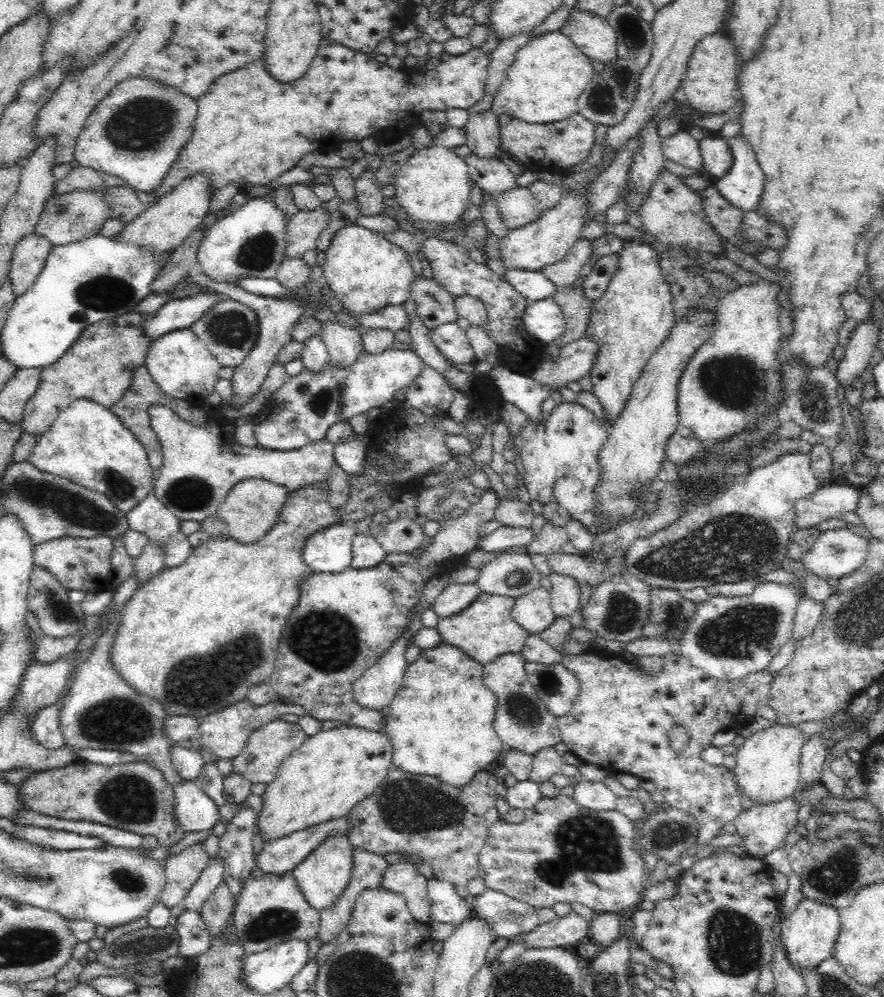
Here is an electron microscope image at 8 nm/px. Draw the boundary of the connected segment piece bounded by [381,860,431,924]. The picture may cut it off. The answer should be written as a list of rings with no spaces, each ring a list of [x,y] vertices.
[[[397,860],[396,864],[389,864],[384,872],[381,886],[385,890],[396,892],[407,901],[407,908],[416,921],[428,924],[430,921],[431,899],[427,892],[426,879],[413,864],[408,861]]]

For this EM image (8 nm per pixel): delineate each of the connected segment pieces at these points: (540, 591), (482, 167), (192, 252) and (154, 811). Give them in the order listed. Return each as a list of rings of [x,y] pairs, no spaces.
[[[540,586],[519,596],[512,605],[511,617],[529,634],[546,630],[556,618],[548,590]]]
[[[472,153],[463,159],[469,170],[469,177],[484,194],[504,194],[518,187],[511,167],[500,158],[480,158]]]
[[[198,226],[178,248],[172,251],[169,261],[151,282],[149,286],[151,293],[164,294],[170,288],[174,288],[175,284],[188,277],[189,268],[198,261],[196,256],[205,232],[206,230],[204,231]]]
[[[79,759],[64,768],[34,771],[19,787],[24,805],[37,816],[95,822],[142,837],[153,836],[158,846],[173,846],[185,837],[174,819],[173,785],[147,762],[104,766]]]

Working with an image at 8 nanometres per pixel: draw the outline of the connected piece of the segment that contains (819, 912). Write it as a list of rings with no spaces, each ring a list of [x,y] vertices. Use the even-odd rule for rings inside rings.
[[[804,899],[788,918],[781,922],[780,941],[784,945],[785,956],[798,971],[802,968],[816,968],[828,957],[833,956],[834,944],[840,934],[840,912],[832,906]]]

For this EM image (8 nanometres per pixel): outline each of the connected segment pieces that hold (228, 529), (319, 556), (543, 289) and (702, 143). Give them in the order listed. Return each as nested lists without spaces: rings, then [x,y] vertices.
[[[263,478],[242,480],[232,488],[218,510],[201,523],[210,539],[226,537],[240,544],[258,542],[276,525],[289,490]]]
[[[355,523],[334,524],[305,541],[301,557],[312,573],[338,574],[351,566]]]
[[[505,268],[505,278],[529,302],[553,297],[556,292],[556,285],[542,271]]]
[[[709,136],[699,140],[699,149],[703,158],[702,171],[716,178],[722,178],[732,166],[732,153],[726,139]]]

